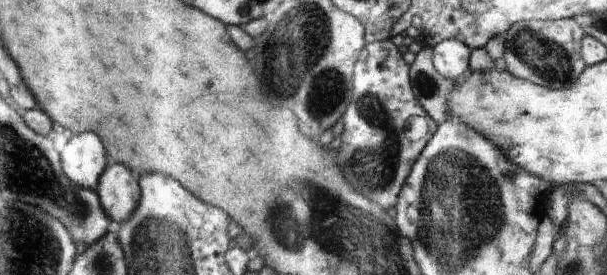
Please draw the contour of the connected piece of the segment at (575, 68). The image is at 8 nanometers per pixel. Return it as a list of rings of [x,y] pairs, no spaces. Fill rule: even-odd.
[[[529,19],[512,25],[507,31],[504,58],[506,70],[517,78],[547,87],[564,89],[581,76],[586,64],[581,58],[581,41],[586,32],[573,19]]]

